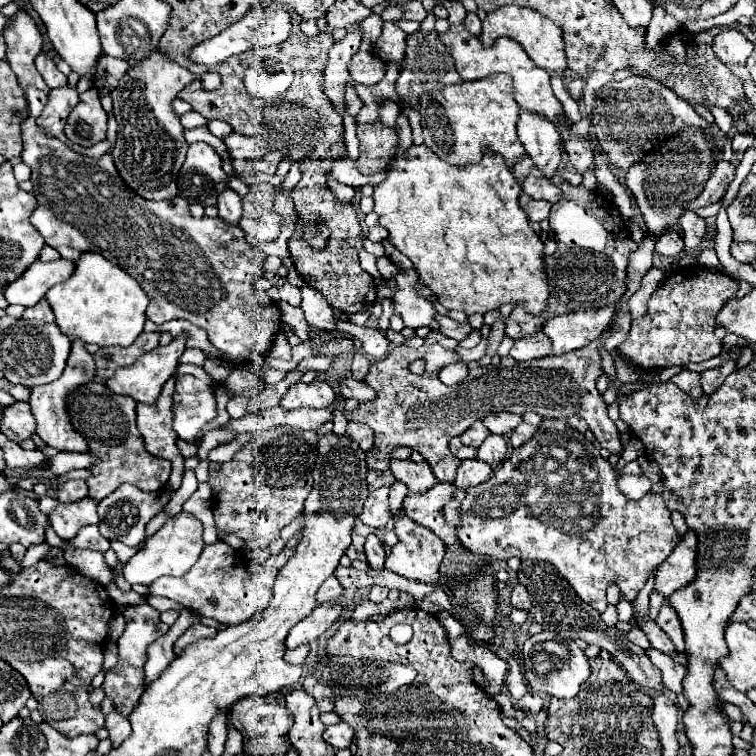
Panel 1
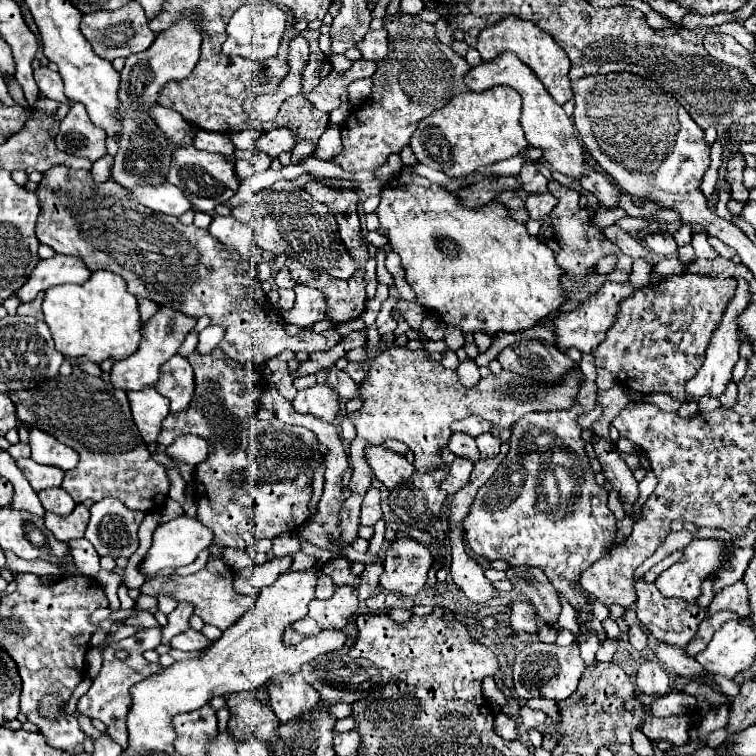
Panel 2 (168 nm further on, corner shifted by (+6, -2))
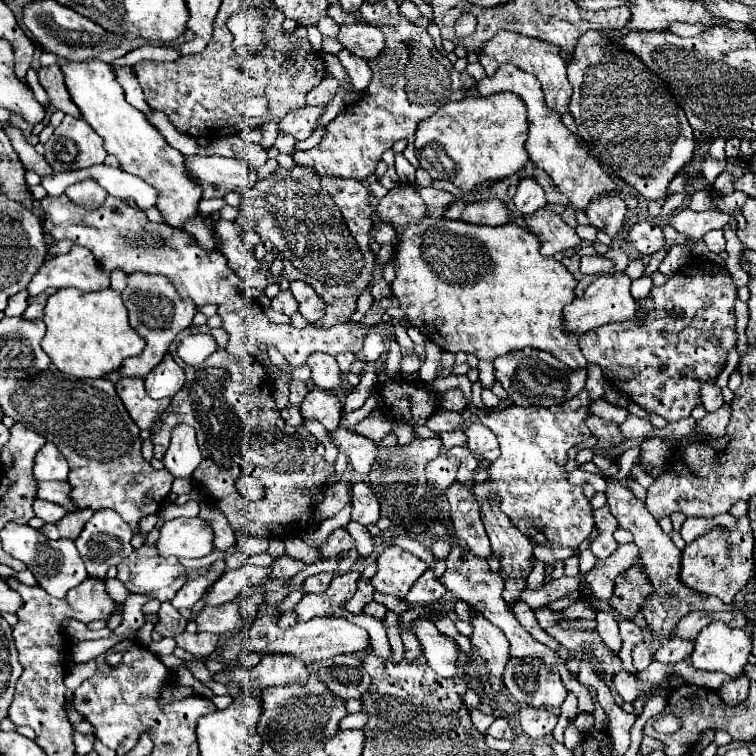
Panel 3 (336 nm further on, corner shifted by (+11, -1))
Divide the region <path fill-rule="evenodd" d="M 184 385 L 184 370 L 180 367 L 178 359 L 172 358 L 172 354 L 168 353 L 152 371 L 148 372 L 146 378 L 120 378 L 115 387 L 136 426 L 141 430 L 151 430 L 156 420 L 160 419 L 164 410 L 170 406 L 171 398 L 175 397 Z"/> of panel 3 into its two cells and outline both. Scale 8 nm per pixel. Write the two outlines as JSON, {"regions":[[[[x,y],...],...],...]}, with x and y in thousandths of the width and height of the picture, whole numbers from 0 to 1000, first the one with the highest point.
{"regions":[[[[228,468],[217,470],[212,480],[196,492],[192,504],[192,517],[201,528],[229,526],[245,509],[245,495],[235,475]]],[[[159,500],[152,512],[172,553],[187,569],[200,569],[226,533],[226,526],[206,529],[196,524],[189,500]]]]}

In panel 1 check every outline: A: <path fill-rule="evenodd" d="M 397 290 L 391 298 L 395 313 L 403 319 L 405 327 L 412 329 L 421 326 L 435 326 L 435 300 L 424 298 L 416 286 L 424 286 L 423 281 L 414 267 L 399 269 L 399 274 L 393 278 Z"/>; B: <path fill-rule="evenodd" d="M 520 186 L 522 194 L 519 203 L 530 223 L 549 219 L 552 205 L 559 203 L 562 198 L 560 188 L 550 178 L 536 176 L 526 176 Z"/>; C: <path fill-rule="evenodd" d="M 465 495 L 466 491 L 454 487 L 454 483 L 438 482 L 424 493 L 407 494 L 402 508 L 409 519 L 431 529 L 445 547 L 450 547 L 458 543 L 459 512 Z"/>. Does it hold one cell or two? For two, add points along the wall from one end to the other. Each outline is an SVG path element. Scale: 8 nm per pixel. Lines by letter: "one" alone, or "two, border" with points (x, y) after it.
A: one
B: two, border (522, 193), (528, 194), (533, 199), (543, 199), (552, 204)
C: two, border (454, 487), (453, 493), (444, 503), (442, 512), (444, 518), (456, 528)

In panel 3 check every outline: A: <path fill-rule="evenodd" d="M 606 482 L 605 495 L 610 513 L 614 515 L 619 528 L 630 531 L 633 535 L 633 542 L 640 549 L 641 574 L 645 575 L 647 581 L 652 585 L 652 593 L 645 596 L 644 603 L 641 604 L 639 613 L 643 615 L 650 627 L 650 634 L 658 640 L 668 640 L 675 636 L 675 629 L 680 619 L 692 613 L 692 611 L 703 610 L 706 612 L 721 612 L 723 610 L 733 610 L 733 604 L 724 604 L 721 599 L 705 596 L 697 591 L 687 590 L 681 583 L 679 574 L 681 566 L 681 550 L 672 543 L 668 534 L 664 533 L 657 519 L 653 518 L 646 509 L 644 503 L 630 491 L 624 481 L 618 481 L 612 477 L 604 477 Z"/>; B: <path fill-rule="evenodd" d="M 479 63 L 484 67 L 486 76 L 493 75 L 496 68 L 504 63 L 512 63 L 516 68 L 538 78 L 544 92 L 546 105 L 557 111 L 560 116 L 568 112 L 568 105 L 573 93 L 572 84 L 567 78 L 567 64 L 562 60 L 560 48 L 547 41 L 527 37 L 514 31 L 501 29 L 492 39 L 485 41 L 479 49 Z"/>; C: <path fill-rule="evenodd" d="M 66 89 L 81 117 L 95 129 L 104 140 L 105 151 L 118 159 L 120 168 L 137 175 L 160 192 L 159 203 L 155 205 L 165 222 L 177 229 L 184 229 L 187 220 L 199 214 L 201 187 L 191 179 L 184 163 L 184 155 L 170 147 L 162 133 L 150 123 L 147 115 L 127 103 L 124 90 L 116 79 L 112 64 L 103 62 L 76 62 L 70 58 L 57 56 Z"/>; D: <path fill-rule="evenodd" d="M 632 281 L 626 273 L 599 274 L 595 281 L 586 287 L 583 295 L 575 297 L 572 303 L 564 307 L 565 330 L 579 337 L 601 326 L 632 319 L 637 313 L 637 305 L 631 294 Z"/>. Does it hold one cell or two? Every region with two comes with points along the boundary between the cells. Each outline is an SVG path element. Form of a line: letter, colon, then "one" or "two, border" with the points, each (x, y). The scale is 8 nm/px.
A: one
B: one
C: one
D: one

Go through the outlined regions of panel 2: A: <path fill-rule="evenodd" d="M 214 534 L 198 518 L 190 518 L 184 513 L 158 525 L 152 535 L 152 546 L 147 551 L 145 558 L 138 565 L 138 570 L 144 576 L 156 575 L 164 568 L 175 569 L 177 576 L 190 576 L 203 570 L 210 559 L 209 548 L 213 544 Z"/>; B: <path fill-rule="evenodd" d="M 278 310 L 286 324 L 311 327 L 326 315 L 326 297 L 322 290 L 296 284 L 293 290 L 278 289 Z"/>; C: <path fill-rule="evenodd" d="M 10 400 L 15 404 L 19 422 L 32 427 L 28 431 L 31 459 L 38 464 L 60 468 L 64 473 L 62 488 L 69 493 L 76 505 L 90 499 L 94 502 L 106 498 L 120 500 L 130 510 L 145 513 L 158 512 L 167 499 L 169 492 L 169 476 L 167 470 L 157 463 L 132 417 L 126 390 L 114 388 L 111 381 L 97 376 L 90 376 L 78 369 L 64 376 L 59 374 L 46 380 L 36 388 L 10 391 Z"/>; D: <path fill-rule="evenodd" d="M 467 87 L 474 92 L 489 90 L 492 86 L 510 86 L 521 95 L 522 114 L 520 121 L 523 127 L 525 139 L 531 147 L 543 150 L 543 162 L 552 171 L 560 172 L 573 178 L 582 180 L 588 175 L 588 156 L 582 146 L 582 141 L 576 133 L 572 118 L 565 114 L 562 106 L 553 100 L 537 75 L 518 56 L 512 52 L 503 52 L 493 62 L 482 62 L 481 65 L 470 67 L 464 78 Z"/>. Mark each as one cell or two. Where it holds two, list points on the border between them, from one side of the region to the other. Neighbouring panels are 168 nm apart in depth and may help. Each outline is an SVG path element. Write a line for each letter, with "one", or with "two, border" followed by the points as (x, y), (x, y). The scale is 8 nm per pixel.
A: two, border (208, 548), (205, 547), (191, 563), (175, 569)
B: two, border (293, 289), (295, 295), (293, 306), (287, 310), (280, 310)
C: two, border (32, 428), (36, 427), (45, 431), (76, 452), (78, 461), (71, 469), (64, 473)
D: one

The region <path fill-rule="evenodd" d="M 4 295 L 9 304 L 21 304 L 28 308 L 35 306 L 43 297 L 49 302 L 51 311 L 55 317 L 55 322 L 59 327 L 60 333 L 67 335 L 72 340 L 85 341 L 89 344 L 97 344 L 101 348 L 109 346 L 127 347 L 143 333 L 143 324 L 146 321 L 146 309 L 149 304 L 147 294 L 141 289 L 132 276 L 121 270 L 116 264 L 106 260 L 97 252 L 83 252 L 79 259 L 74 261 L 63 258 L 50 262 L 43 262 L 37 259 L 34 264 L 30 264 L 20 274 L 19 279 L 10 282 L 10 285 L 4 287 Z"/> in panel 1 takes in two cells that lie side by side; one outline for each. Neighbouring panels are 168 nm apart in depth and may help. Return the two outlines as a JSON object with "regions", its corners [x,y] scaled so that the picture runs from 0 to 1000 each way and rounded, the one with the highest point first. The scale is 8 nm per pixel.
{"regions":[[[[128,333],[107,335],[104,343],[98,344],[98,351],[91,369],[69,378],[58,392],[79,440],[134,460],[176,455],[190,439],[192,413],[198,398],[187,377]]],[[[83,341],[66,347],[49,343],[26,362],[25,369],[5,380],[12,402],[28,402],[37,407],[46,405],[73,376],[87,373],[99,356],[98,345]]]]}

